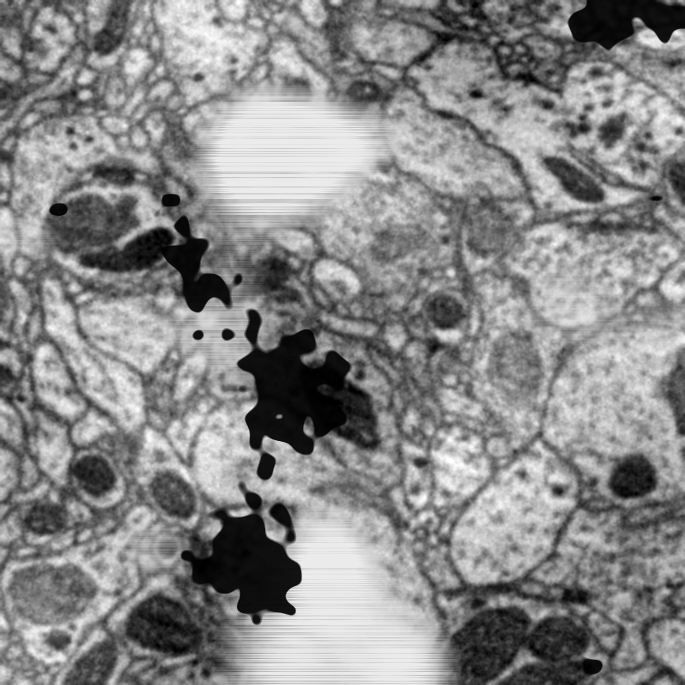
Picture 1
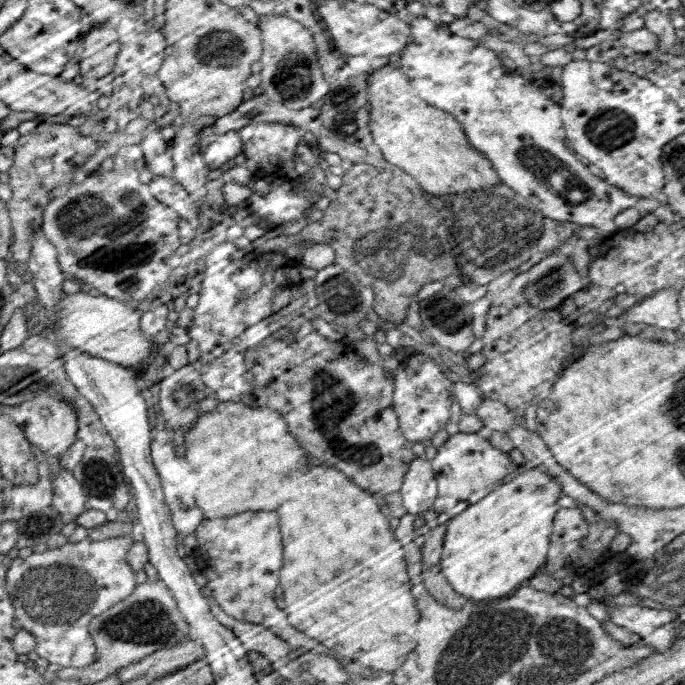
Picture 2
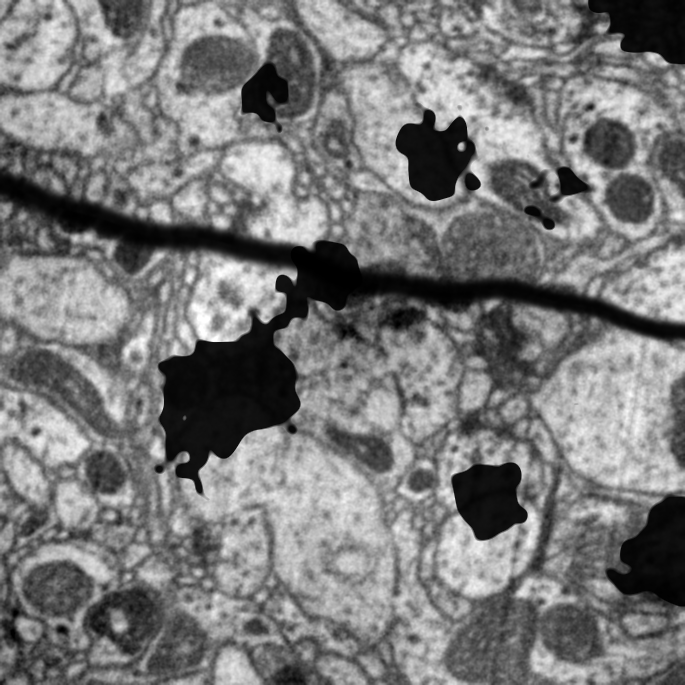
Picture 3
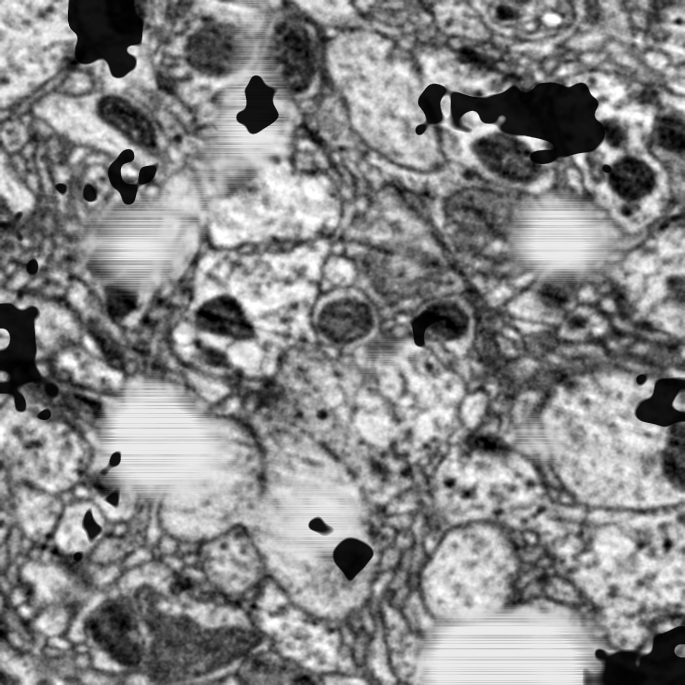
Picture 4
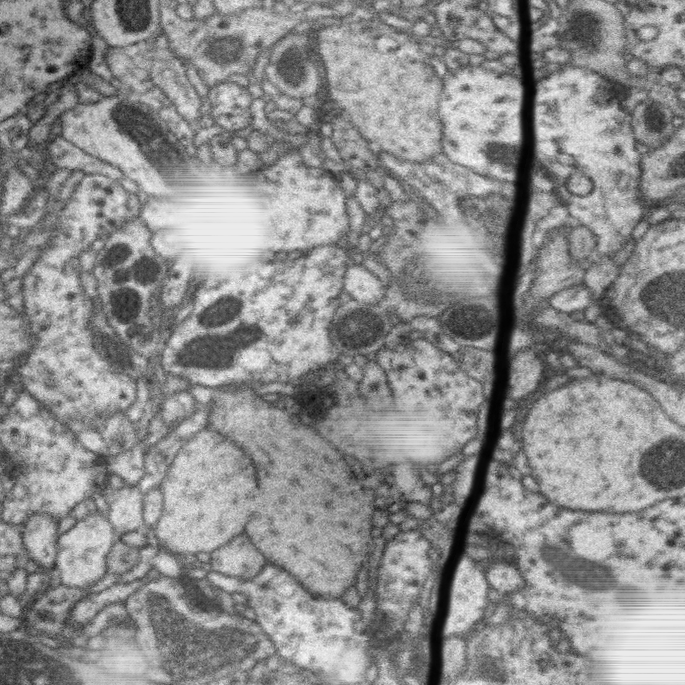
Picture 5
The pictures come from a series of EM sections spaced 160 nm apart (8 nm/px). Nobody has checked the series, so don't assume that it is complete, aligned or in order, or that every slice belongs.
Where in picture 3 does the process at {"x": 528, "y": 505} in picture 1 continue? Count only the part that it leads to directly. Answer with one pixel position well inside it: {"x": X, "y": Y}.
{"x": 482, "y": 551}

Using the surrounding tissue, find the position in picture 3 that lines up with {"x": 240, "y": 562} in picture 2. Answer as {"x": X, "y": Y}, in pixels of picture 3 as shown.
{"x": 242, "y": 551}

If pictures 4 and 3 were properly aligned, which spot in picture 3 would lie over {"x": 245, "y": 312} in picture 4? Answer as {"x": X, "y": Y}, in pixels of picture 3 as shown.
{"x": 251, "y": 283}

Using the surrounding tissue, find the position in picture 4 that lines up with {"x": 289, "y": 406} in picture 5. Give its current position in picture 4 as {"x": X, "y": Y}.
{"x": 279, "y": 405}

